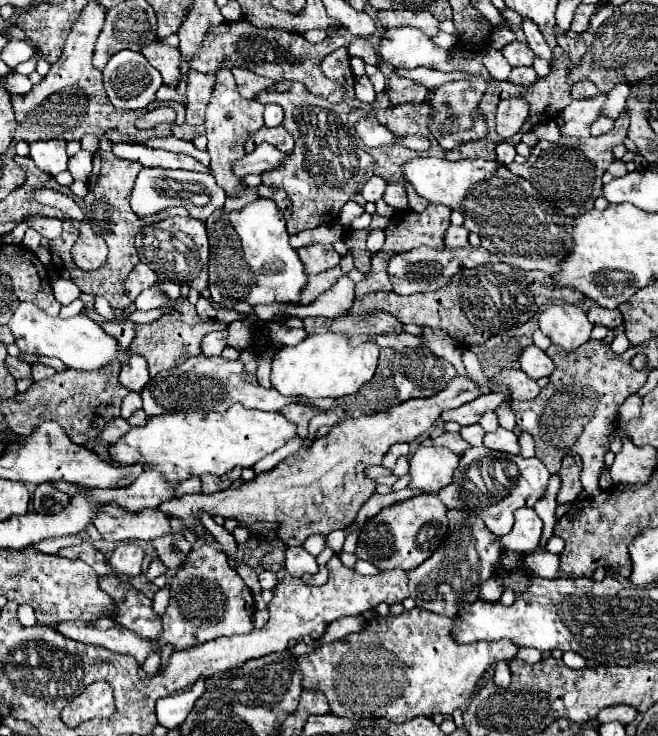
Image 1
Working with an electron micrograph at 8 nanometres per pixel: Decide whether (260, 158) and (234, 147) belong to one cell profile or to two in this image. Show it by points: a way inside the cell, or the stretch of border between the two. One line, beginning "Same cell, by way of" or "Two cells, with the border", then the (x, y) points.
Two cells, with the border (243, 178), (239, 177), (233, 171), (233, 163), (245, 157), (246, 152)

